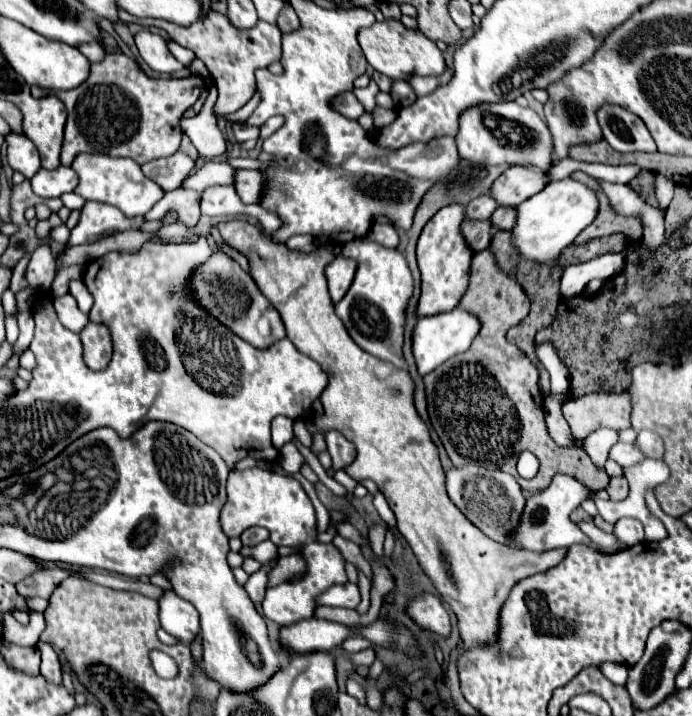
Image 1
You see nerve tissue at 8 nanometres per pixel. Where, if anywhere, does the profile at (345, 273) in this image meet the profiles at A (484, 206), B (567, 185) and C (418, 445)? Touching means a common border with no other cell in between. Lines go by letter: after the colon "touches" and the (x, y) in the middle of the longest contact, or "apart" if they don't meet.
A: apart
B: apart
C: touches (326, 281)

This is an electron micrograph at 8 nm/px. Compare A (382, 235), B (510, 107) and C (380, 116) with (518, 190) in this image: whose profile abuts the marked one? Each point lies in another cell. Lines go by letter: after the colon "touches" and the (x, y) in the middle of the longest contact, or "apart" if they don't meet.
A: apart
B: touches (530, 164)
C: apart

